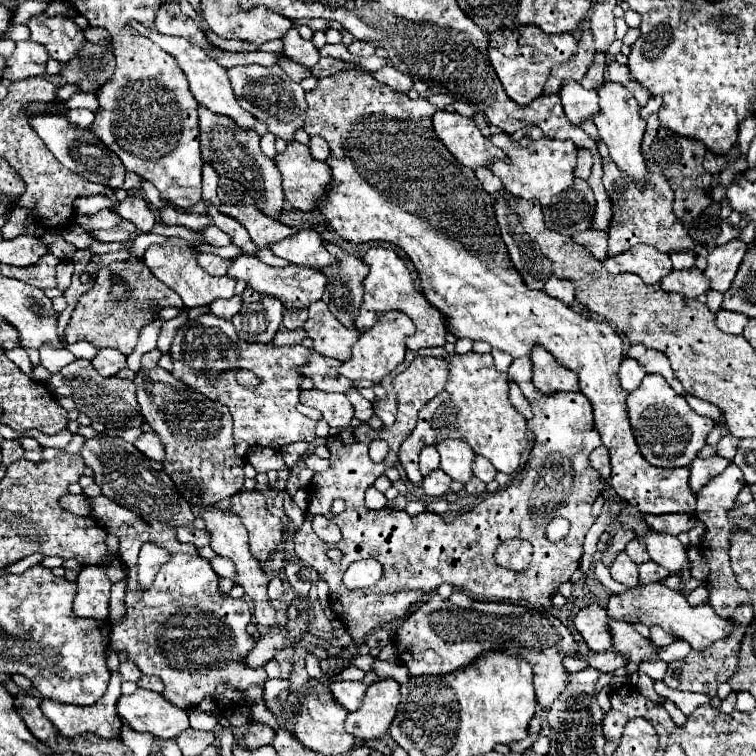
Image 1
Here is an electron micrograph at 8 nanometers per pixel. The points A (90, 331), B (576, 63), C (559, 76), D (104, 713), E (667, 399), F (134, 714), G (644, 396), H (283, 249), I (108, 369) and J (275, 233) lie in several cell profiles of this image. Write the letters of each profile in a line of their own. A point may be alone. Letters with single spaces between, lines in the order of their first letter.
A
B C
D
E G
F
H
I
J

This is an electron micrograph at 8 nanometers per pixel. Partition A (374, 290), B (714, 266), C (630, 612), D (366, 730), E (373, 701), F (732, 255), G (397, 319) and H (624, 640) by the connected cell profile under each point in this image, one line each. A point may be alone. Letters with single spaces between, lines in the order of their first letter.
A
B F
C
D E
G
H

